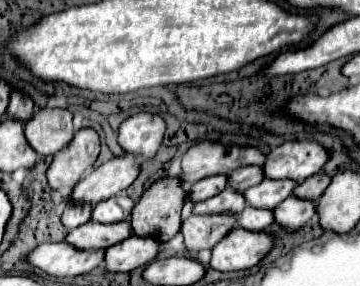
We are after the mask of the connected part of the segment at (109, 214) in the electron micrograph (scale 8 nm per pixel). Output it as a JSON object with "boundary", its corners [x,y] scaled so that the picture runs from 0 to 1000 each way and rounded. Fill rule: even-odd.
{"boundary":[[[353,675],[319,682],[286,710],[269,710],[258,724],[258,773],[269,780],[331,780],[331,773],[353,773],[364,766],[364,738],[369,738],[369,696],[353,689]]]}

